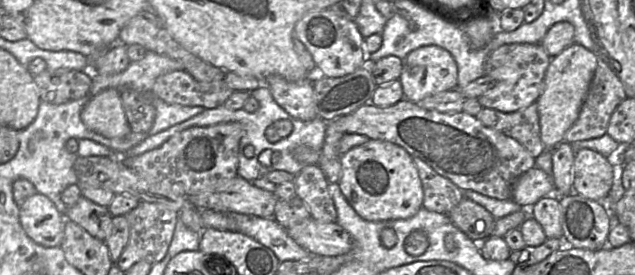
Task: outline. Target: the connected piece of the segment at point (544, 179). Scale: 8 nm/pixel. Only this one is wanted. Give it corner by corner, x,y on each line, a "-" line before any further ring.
533,167
517,179
513,186
511,199
521,207
530,208
538,200
554,192
553,177

